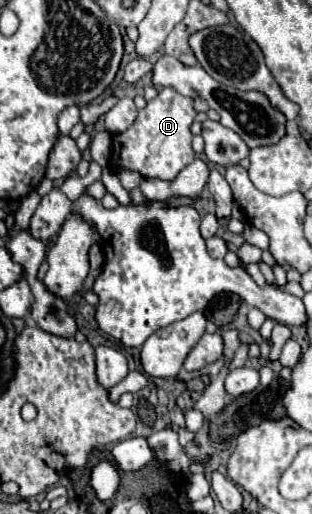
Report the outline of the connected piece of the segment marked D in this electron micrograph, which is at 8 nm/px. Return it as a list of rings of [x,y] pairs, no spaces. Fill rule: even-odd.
[[[165,87],[159,91],[159,95],[151,101],[147,101],[147,107],[139,111],[135,123],[125,131],[113,137],[113,157],[111,157],[111,169],[125,167],[141,173],[143,177],[155,177],[155,179],[173,179],[185,165],[189,165],[195,159],[195,153],[191,149],[191,123],[195,119],[193,99],[179,95],[175,89]]]

